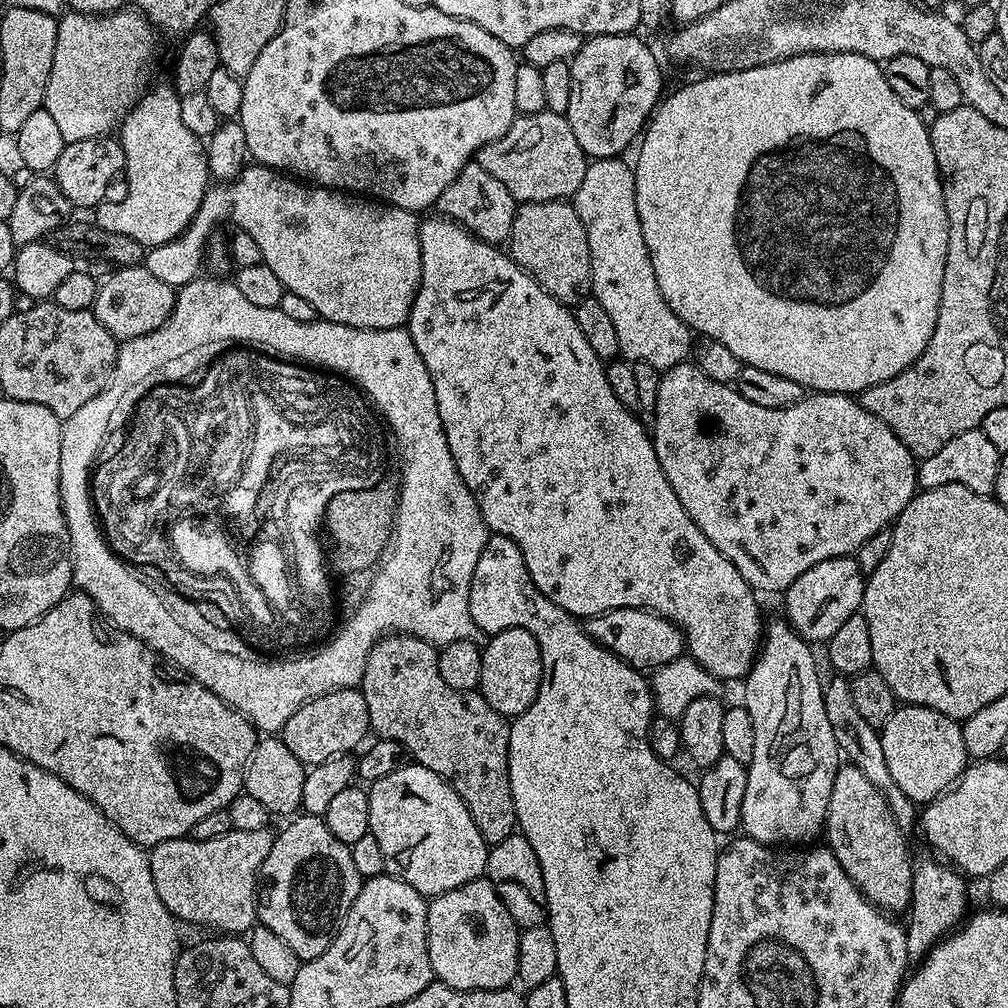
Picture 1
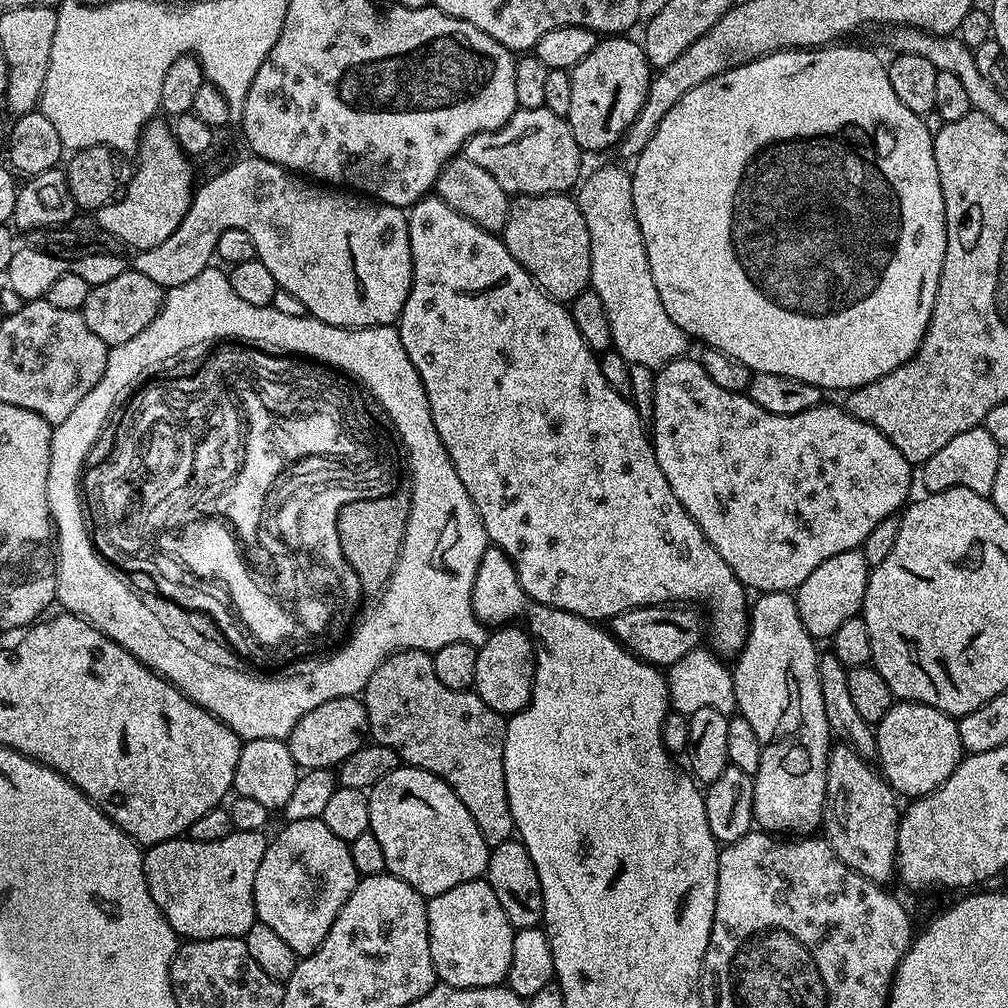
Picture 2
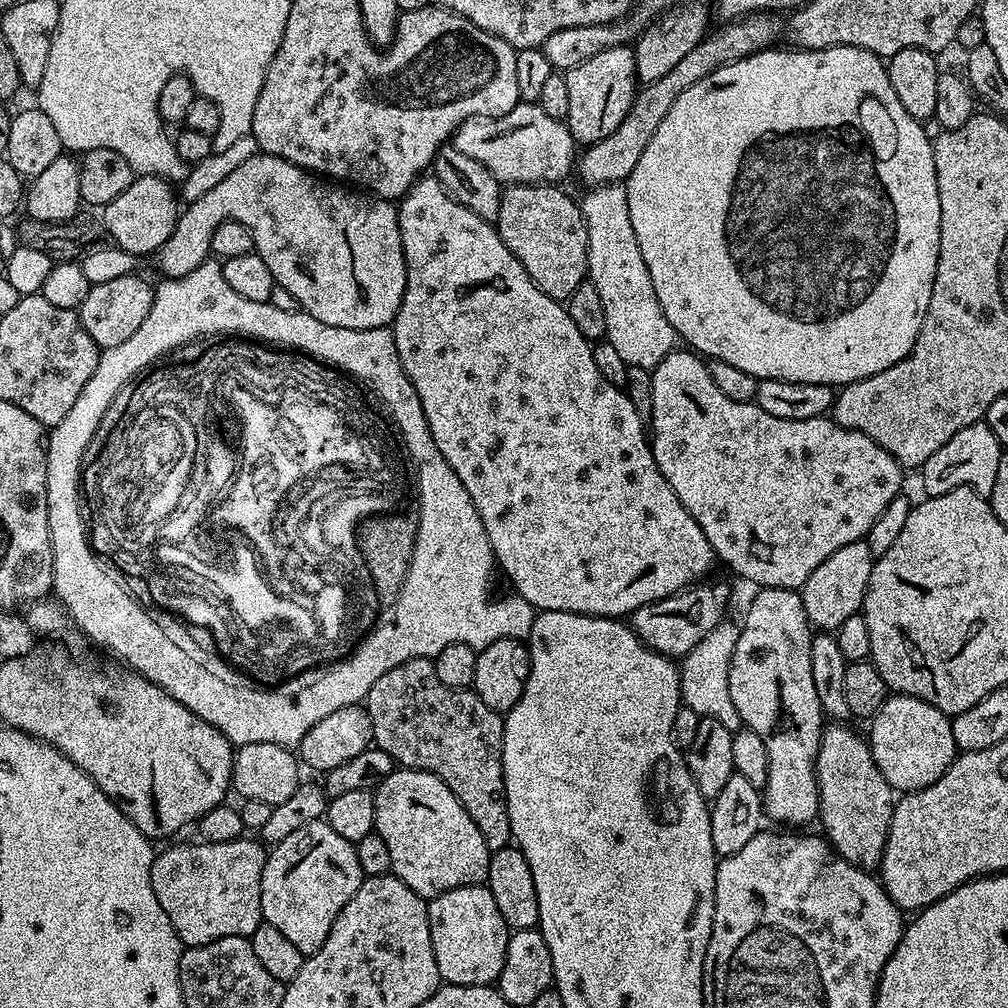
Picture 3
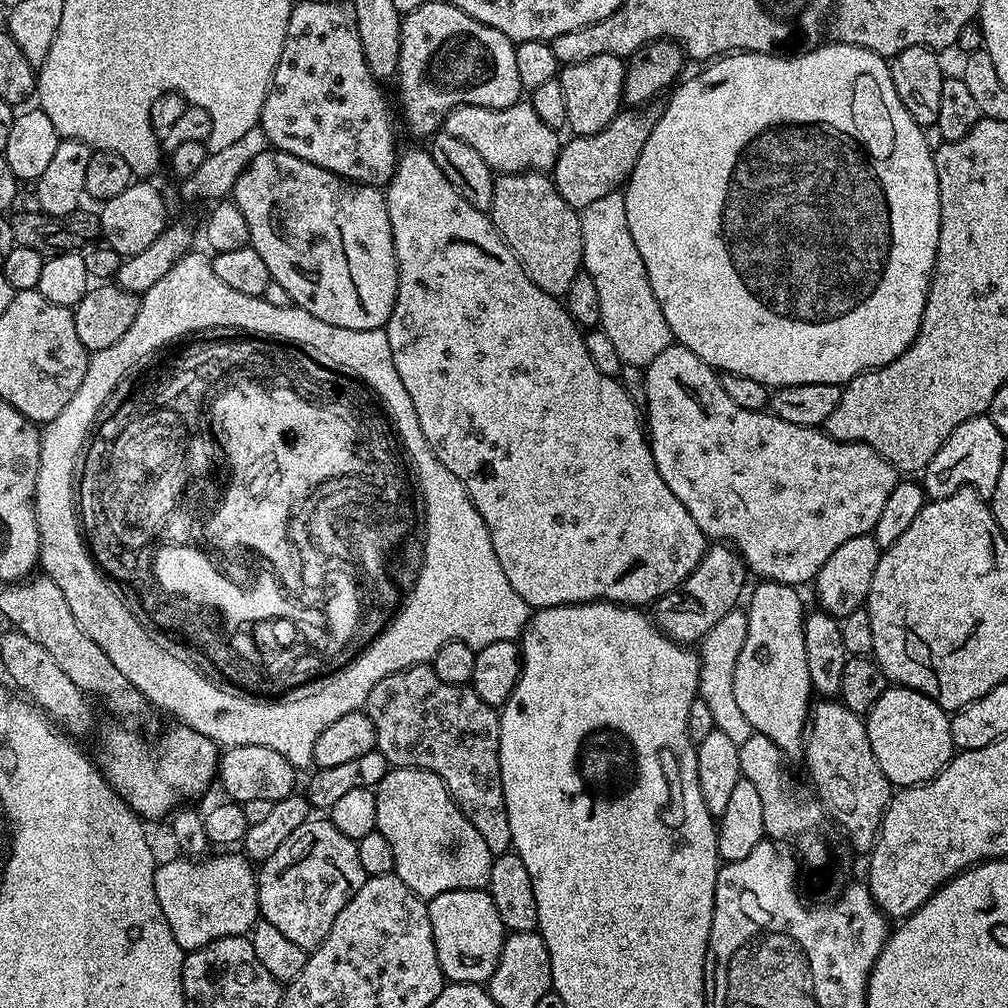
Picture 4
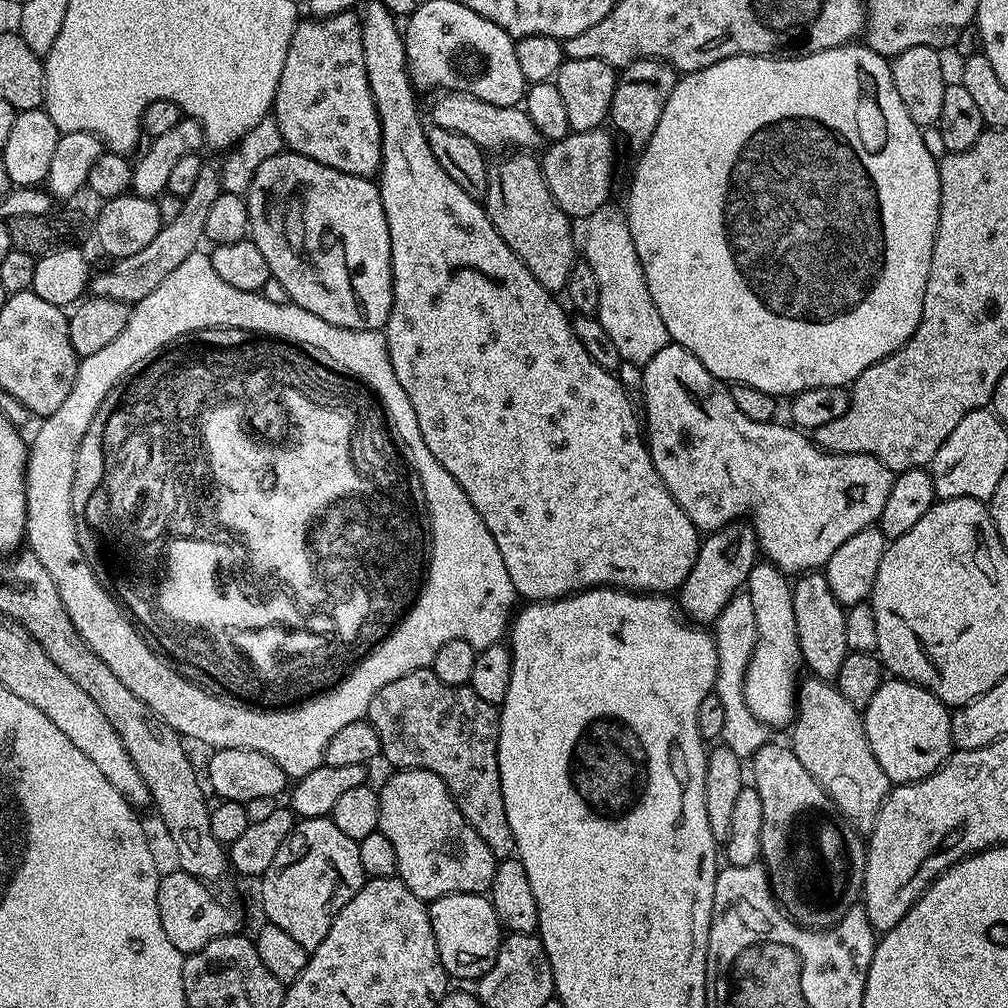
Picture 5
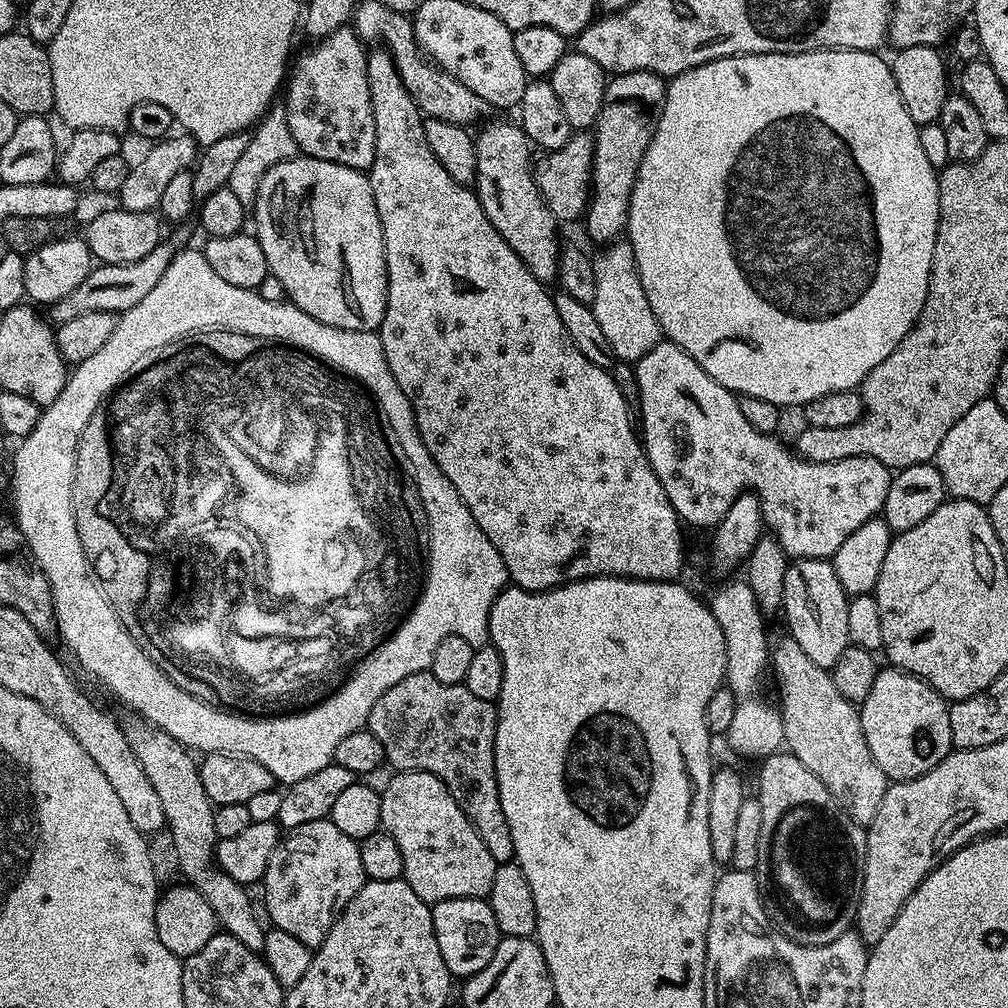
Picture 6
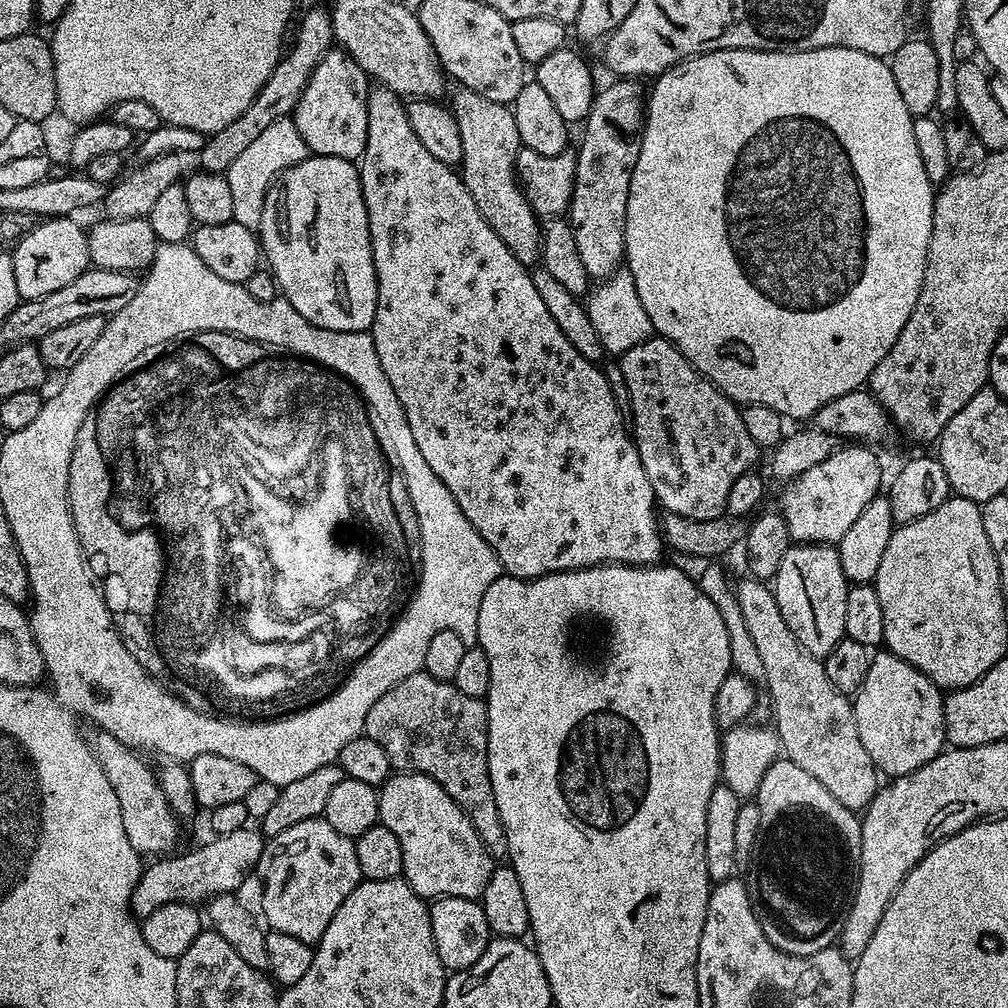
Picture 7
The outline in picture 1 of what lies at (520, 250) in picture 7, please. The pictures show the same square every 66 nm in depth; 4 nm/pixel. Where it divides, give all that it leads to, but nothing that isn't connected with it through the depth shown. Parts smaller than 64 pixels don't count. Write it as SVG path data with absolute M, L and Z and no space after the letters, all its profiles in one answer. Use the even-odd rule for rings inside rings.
M551 200L520 204L506 244L519 268L560 304L575 306L579 300L592 295L590 242L586 242L582 218L578 218L571 203Z

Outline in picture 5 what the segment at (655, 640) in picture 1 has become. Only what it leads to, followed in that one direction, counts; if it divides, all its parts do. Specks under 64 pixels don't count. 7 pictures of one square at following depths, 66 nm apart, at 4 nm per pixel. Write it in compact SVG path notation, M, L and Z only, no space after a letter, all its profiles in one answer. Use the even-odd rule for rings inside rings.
M733 522L715 528L701 539L692 573L678 589L678 607L681 613L697 625L708 626L718 619L726 602L730 602L730 598L747 585L750 570L758 562L757 538L753 529L745 524Z

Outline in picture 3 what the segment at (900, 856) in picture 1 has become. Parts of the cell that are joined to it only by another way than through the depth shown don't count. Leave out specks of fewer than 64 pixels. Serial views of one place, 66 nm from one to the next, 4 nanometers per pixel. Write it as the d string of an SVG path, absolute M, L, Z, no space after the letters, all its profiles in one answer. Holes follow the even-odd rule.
M832 722L820 733L820 749L816 759L816 781L820 791L819 823L824 823L823 835L829 844L836 850L836 855L841 856L856 868L865 870L879 869L880 860L884 857L886 838L892 821L894 807L894 790L882 778L882 770L872 757L872 749L863 735L859 736L849 725L844 722Z

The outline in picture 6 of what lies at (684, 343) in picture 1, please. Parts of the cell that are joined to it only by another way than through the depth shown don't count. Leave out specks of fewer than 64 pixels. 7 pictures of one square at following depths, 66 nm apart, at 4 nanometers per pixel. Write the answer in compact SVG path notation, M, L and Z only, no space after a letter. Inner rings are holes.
M617 239L601 252L604 253L594 260L598 294L591 305L592 313L594 318L598 318L598 326L602 326L617 361L635 362L661 343L660 323L658 318L654 318L654 310L650 310L650 302L646 302L646 290L642 290L642 282L638 278L634 250L627 239Z

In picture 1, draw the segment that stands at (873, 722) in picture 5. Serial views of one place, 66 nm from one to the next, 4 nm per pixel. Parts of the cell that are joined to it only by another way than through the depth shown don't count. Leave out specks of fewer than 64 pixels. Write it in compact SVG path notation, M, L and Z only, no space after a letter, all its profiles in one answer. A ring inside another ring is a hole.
M904 704L897 707L890 722L886 722L879 733L890 778L898 782L898 790L913 802L935 800L960 779L970 763L960 724L938 710Z

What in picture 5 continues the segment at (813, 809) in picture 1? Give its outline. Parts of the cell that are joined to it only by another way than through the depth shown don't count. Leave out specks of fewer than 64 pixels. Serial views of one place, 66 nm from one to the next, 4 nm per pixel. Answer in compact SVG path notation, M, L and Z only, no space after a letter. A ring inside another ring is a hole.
M757 562L750 570L746 591L754 606L754 619L758 622L758 638L754 642L754 654L750 654L744 679L746 706L750 706L754 718L768 725L769 729L787 729L796 719L798 677L802 672L792 584L789 577L772 563Z

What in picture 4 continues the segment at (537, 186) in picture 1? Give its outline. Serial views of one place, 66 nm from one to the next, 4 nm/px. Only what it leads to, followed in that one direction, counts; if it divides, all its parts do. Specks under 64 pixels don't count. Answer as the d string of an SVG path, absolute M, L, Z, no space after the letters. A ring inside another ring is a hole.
M517 102L508 108L483 108L482 106L470 106L464 104L461 108L453 108L444 117L442 130L446 134L454 134L461 142L466 142L479 156L486 166L490 166L493 173L507 174L510 172L542 172L547 173L556 165L556 159L562 147L561 133L555 128L546 126L538 114L534 114L531 103Z

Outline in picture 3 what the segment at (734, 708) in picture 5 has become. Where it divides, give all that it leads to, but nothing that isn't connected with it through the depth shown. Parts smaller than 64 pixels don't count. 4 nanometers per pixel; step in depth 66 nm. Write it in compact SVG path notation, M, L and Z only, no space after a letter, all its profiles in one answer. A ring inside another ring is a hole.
M725 618L720 621L718 626L714 626L714 630L710 630L710 634L706 634L706 638L702 638L702 642L698 642L698 646L694 646L694 650L690 650L684 657L682 657L682 659L679 661L678 667L680 669L680 698L683 707L694 710L697 712L697 714L699 714L700 717L705 716L706 718L714 718L714 722L722 722L722 726L726 726L729 728L729 730L732 731L733 734L735 734L741 731L742 721L740 719L740 715L738 714L738 710L734 710L734 702L730 698L730 662L732 661L734 650L738 646L738 638L740 637L740 624L736 622L731 624L730 620L731 619Z

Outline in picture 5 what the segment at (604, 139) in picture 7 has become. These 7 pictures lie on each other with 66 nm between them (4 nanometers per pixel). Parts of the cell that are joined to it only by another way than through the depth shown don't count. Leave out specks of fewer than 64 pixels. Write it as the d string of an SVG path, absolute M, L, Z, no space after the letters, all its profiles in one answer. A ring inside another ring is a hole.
M642 58L619 69L614 98L610 102L608 111L608 120L618 136L620 131L621 138L630 147L643 150L648 145L648 139L658 126L658 118L662 118L662 110L666 110L666 102L674 90L677 79L676 69L665 60Z

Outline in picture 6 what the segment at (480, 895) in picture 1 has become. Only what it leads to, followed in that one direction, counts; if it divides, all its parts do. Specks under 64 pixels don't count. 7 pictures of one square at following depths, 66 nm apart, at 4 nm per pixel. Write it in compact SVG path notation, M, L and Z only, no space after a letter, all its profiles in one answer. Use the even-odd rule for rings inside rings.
M454 898L440 900L431 905L434 934L438 938L438 950L442 950L442 962L446 962L448 971L456 978L467 978L478 974L490 958L502 939L498 922L494 922L494 910L487 899Z

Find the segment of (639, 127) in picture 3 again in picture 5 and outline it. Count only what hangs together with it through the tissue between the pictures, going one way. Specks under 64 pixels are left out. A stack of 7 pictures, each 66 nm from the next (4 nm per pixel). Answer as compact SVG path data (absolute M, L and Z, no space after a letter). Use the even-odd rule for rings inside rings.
M601 126L594 130L571 131L566 138L553 140L547 145L540 169L544 171L550 194L554 194L554 202L558 202L569 218L587 218L594 214L594 210L609 203L612 171L616 168L616 148L612 145L611 135L613 133L607 127Z

